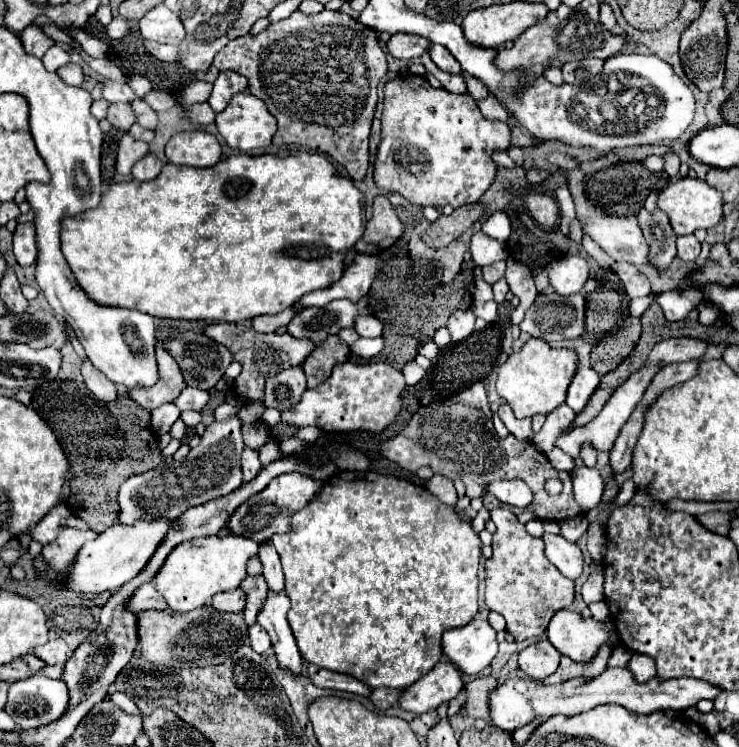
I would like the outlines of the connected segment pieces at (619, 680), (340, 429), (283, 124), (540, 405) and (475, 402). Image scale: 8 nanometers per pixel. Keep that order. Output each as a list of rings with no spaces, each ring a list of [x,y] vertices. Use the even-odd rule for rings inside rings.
[[[618,667],[618,669],[606,669],[594,679],[588,677],[576,677],[558,685],[544,685],[542,681],[532,681],[532,679],[522,679],[522,677],[512,677],[500,683],[496,689],[490,691],[488,695],[488,709],[490,709],[490,719],[492,725],[502,729],[502,731],[514,731],[526,723],[530,723],[536,717],[552,717],[552,715],[578,715],[584,711],[590,711],[598,705],[606,703],[616,703],[626,707],[628,711],[634,713],[654,713],[658,709],[672,709],[672,711],[684,711],[692,705],[696,705],[700,699],[714,699],[720,689],[700,681],[700,679],[690,679],[690,677],[680,677],[680,679],[670,679],[670,681],[660,681],[658,677],[652,677],[648,685],[640,685],[628,667]]]
[[[338,363],[332,369],[332,375],[320,383],[316,389],[308,389],[302,393],[302,399],[294,405],[294,409],[282,411],[282,421],[294,427],[318,427],[326,433],[348,433],[348,431],[372,431],[380,433],[388,427],[400,407],[402,407],[402,391],[404,391],[404,375],[392,365],[378,363]]]
[[[324,9],[322,13],[318,15],[304,15],[300,11],[294,11],[288,19],[284,21],[278,21],[278,23],[270,23],[260,35],[256,37],[250,37],[250,35],[244,35],[244,37],[238,37],[234,41],[230,41],[222,51],[216,53],[214,57],[214,67],[230,67],[232,71],[238,71],[242,73],[246,79],[248,79],[248,89],[252,95],[256,95],[258,99],[262,99],[266,105],[268,105],[268,111],[278,119],[278,131],[274,133],[272,137],[272,143],[274,145],[298,145],[302,149],[314,149],[314,151],[322,151],[326,155],[330,155],[334,161],[338,161],[340,165],[346,167],[348,175],[354,179],[354,181],[362,181],[364,175],[366,175],[366,169],[368,169],[368,159],[370,159],[370,151],[368,151],[368,137],[370,137],[370,125],[372,125],[372,119],[374,119],[374,107],[376,107],[376,87],[378,87],[378,81],[382,79],[382,75],[386,73],[388,65],[386,65],[386,57],[384,57],[384,51],[376,39],[376,33],[364,25],[356,25],[356,21],[340,11],[328,11]]]
[[[530,337],[520,351],[508,355],[506,363],[500,365],[496,391],[512,407],[516,417],[532,417],[536,413],[550,413],[564,403],[568,385],[574,377],[578,355],[572,349],[550,347],[540,337]]]
[[[482,381],[470,383],[466,389],[452,393],[448,397],[436,399],[426,407],[416,409],[410,423],[392,439],[380,445],[380,455],[398,463],[406,471],[416,471],[424,465],[430,465],[434,473],[446,475],[450,479],[460,477],[466,485],[466,495],[470,499],[480,497],[484,507],[492,511],[494,507],[504,507],[496,497],[488,497],[486,483],[494,479],[522,479],[532,491],[532,503],[526,507],[536,513],[542,521],[564,521],[580,515],[580,507],[572,495],[572,479],[568,471],[558,471],[550,465],[544,453],[532,445],[532,441],[516,441],[508,435],[500,439],[492,425],[492,411],[486,397],[486,387]],[[552,477],[562,481],[562,493],[552,497],[548,495],[544,483]]]

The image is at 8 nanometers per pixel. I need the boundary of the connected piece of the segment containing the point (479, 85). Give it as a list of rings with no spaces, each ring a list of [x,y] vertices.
[[[462,71],[462,77],[464,77],[466,85],[468,85],[468,93],[470,93],[476,101],[478,101],[478,99],[484,99],[484,97],[488,95],[488,89],[484,87],[482,81],[476,81],[476,77],[472,77],[470,73],[464,73],[464,71]]]

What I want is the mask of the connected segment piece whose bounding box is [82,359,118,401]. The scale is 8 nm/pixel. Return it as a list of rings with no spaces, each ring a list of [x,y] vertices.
[[[86,359],[82,365],[82,377],[86,387],[100,399],[100,401],[116,401],[118,393],[116,393],[116,385],[112,381],[108,381],[100,371],[96,371],[92,367],[92,363]]]

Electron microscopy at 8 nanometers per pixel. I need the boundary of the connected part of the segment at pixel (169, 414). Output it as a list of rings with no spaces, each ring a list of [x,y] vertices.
[[[166,403],[166,405],[162,405],[162,407],[158,407],[158,409],[154,409],[154,411],[150,413],[150,427],[152,427],[152,431],[156,431],[158,435],[168,433],[170,427],[172,427],[172,423],[174,423],[178,417],[180,417],[180,409],[178,409],[174,403]]]

